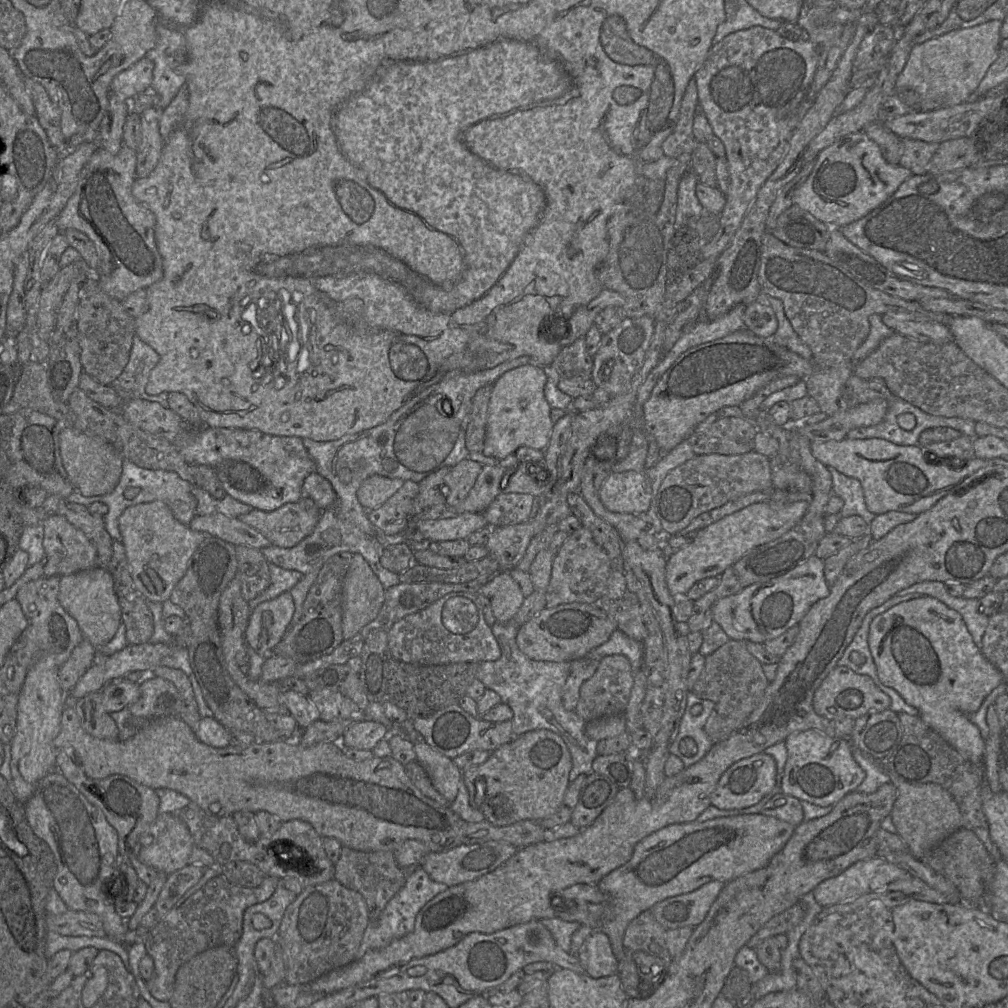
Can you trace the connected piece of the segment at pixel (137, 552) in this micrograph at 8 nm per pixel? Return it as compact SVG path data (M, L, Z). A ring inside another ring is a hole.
M161 501L128 507L120 515L118 527L136 592L147 601L158 603L170 598L174 587L185 575L193 553L207 536L177 521L170 508Z

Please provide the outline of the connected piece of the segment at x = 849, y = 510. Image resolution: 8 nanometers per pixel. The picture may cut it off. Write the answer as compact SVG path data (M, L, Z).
M827 467L832 477L832 493L844 502L840 511L841 518L860 516L868 525L872 523L875 515L866 506L864 492L860 482L848 477L835 468Z

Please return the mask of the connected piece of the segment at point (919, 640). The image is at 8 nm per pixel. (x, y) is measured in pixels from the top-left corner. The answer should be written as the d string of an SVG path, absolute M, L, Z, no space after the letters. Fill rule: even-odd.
M932 597L903 602L873 619L868 645L882 684L894 689L906 703L915 707L920 718L966 759L982 764L986 740L968 716L981 707L985 698L1004 682L1004 677L974 644L961 615Z

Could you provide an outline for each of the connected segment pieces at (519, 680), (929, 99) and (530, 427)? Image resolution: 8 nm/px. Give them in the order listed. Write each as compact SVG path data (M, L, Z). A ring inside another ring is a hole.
M515 620L501 624L496 622L491 626L500 649L501 657L495 661L479 663L477 679L486 689L495 691L501 698L501 703L508 705L513 711L513 736L546 729L559 735L567 745L571 755L572 767L569 781L573 782L581 774L592 772L592 763L598 756L598 742L585 735L586 723L575 711L567 711L562 704L562 690L570 672L570 662L536 661L529 659L517 646L516 637L519 625Z
M991 20L915 44L897 78L895 92L915 90L920 96L921 111L933 111L967 102L999 56L1001 26L1000 20Z
M523 365L505 372L493 384L482 450L485 456L500 460L521 446L545 450L554 425L550 417L552 408L544 395L546 381L542 366Z

